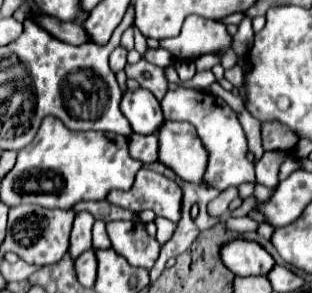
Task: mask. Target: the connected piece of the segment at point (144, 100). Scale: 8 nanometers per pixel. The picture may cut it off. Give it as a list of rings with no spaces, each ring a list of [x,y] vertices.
[[[142,87],[136,91],[126,91],[120,107],[138,135],[156,135],[160,125],[166,121],[160,109],[160,101]]]

